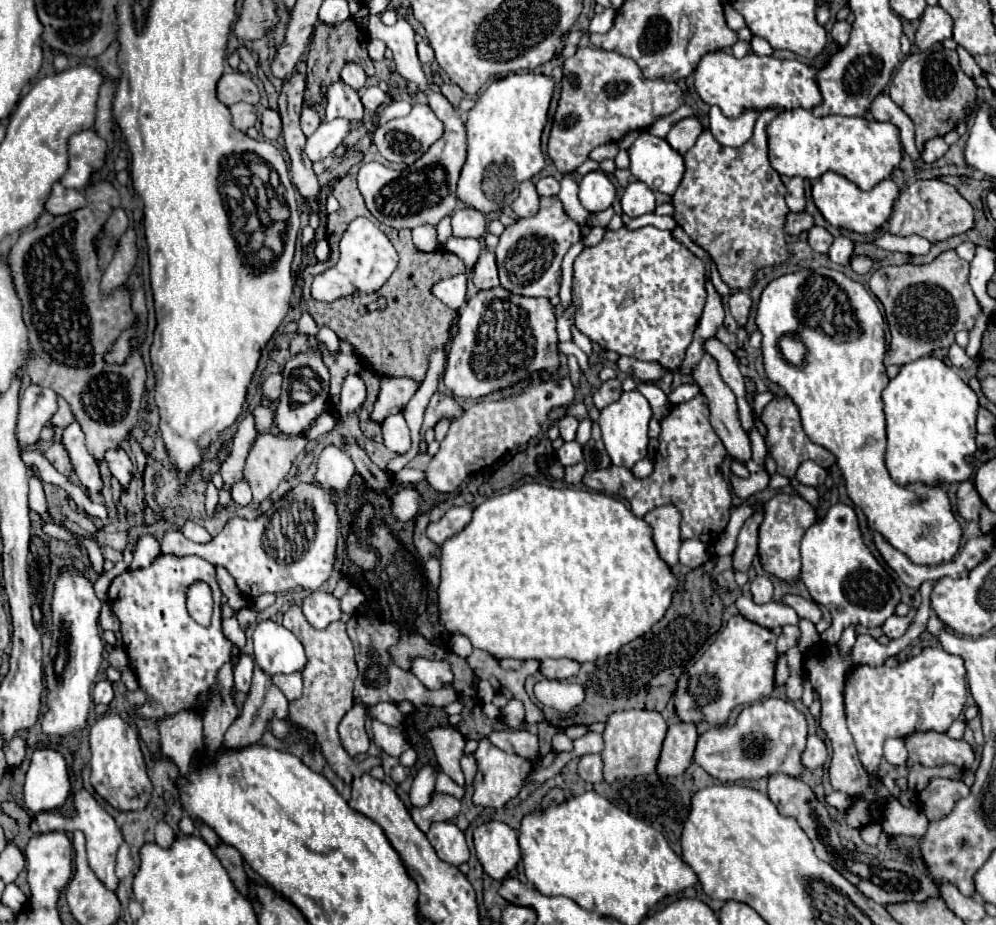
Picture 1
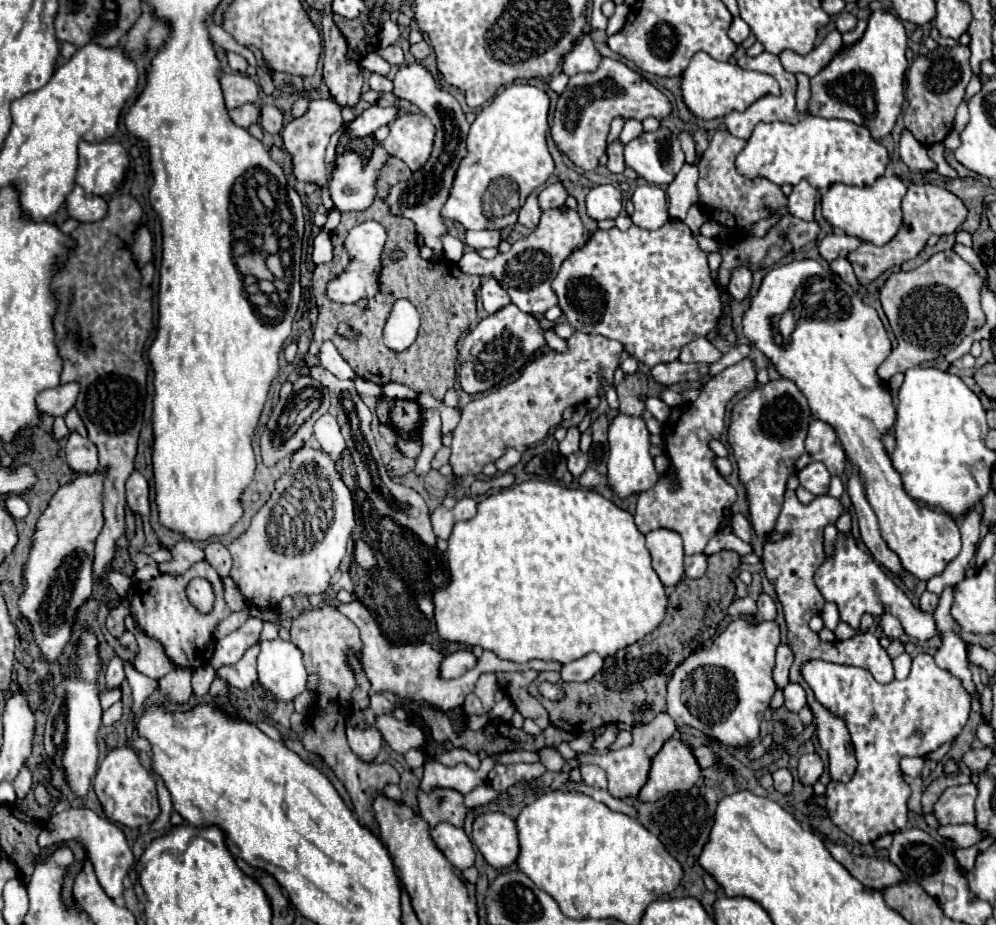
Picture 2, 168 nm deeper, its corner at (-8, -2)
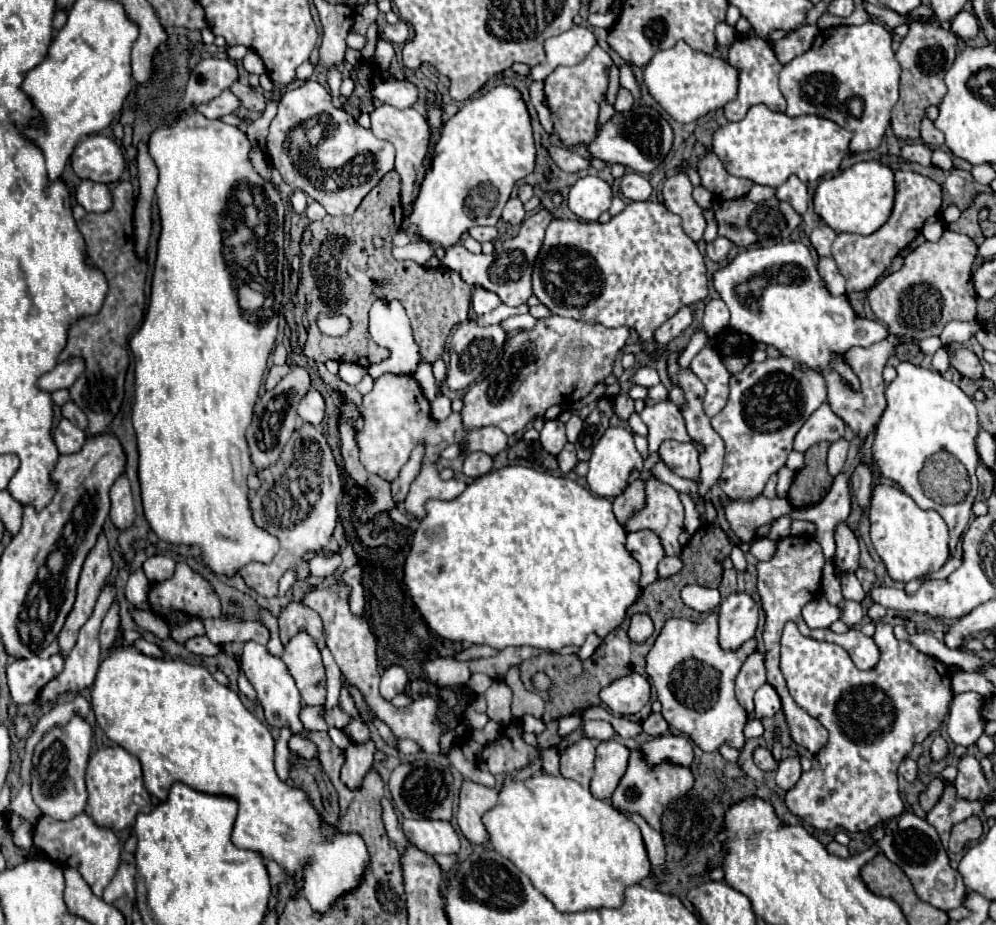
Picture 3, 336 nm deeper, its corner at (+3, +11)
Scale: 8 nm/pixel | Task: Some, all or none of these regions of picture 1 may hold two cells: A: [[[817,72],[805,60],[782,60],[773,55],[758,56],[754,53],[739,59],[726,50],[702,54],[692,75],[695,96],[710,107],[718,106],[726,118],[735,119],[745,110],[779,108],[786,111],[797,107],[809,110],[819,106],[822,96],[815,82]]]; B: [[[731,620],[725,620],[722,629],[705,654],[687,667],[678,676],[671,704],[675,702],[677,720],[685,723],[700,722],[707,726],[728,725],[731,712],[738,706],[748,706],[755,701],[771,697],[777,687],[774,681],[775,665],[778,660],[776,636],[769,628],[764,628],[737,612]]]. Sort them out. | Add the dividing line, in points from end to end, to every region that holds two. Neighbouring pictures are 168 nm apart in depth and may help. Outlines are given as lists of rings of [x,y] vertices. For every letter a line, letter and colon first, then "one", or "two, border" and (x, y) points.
A: one
B: one

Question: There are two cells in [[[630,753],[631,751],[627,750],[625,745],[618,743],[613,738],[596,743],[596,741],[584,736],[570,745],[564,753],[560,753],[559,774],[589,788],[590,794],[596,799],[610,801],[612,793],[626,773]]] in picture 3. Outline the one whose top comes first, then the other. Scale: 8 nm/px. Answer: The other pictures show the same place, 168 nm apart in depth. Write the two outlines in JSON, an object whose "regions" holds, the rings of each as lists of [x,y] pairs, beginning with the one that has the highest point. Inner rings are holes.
{"regions":[[[[584,736],[559,755],[559,774],[589,788],[594,776],[596,741]]],[[[610,738],[596,743],[594,776],[589,784],[590,794],[596,799],[610,801],[620,779],[626,773],[630,750]]]]}

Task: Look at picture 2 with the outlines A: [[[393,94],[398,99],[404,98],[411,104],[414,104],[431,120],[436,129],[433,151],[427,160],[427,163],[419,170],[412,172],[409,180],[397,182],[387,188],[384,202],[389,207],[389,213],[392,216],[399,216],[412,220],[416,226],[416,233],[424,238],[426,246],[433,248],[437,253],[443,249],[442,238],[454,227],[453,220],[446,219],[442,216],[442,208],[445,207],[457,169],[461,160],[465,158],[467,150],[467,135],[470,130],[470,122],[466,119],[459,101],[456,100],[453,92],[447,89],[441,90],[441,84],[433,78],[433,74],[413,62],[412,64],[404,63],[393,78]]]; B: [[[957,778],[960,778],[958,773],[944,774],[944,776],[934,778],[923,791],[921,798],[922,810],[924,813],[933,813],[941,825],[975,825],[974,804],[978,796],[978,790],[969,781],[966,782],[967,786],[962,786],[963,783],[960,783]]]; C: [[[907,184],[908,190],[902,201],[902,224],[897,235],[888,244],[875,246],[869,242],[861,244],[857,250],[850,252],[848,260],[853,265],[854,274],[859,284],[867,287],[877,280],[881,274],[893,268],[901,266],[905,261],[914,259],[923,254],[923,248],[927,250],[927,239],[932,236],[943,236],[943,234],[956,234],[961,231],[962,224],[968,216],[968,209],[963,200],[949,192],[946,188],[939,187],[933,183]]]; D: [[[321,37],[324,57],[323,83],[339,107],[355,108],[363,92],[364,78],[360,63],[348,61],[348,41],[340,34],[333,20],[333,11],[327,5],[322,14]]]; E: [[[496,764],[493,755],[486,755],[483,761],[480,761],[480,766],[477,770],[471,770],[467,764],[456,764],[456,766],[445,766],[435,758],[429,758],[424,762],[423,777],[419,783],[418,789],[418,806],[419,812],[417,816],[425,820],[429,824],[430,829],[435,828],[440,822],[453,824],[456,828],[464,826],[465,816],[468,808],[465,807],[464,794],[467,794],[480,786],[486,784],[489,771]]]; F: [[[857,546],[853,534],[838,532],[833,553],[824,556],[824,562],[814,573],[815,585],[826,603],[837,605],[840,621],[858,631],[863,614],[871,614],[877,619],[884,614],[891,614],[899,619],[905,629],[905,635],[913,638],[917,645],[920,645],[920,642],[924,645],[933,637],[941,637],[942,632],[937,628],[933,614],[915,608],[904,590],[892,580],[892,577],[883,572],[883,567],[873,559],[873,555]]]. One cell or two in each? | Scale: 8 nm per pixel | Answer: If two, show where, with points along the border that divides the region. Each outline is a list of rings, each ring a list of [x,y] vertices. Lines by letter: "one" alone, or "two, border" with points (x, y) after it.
A: one
B: two, border (959, 783), (947, 787), (938, 796), (933, 805), (932, 812)
C: one
D: one
E: two, border (419, 789), (430, 792), (436, 787), (447, 787), (456, 789), (463, 795)
F: one

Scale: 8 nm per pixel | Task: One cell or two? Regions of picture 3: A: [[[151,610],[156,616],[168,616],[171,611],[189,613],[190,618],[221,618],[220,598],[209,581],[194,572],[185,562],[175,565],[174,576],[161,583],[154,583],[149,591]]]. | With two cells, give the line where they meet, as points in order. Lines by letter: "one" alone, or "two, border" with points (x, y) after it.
A: one

